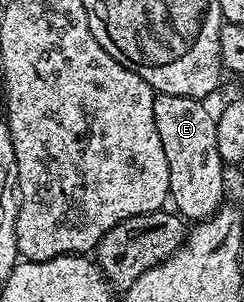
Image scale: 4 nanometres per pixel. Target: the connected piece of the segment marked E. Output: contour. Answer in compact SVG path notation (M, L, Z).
M156 93L154 99L154 123L158 127L158 139L162 139L162 151L166 151L166 163L170 167L170 201L175 212L192 223L212 217L225 200L226 166L218 155L216 117L204 105L207 104L201 98L186 95Z

